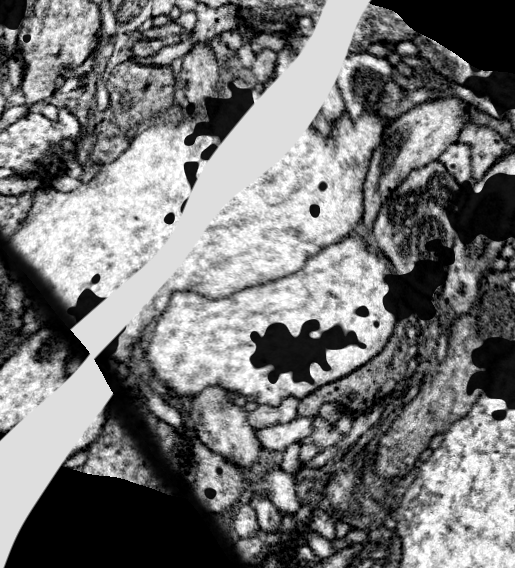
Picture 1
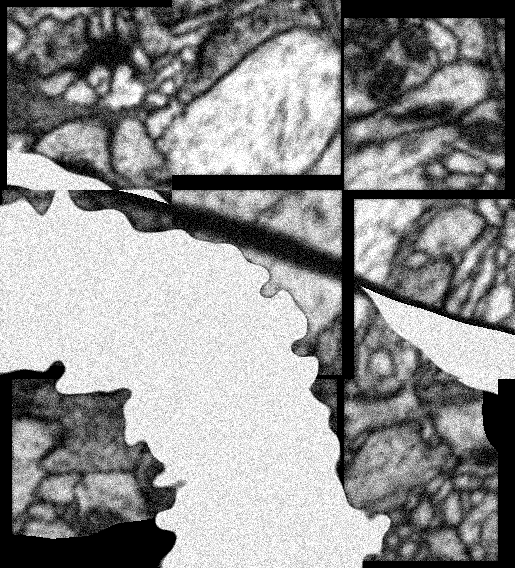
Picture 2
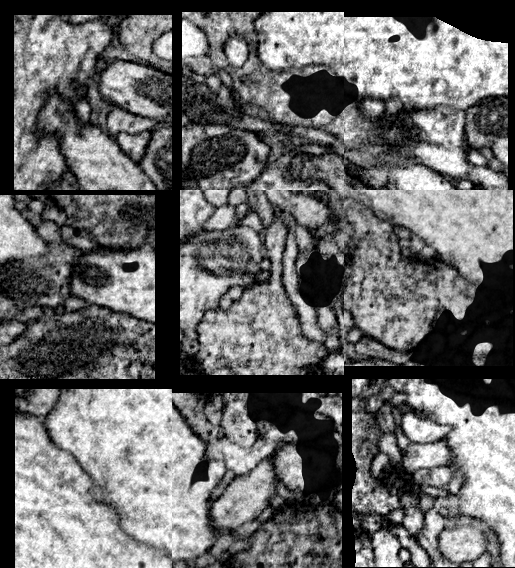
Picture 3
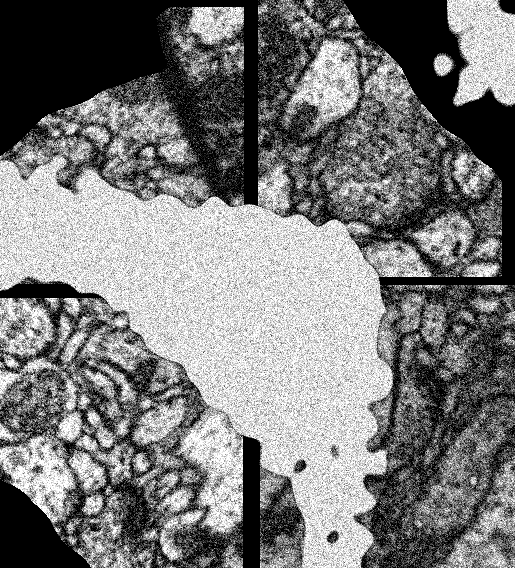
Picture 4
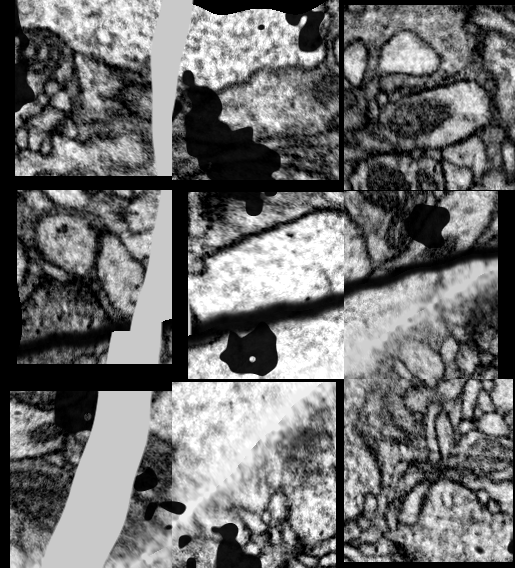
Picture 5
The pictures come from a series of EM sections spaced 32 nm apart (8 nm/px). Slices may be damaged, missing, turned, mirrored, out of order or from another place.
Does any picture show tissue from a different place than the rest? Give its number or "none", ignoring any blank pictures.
none

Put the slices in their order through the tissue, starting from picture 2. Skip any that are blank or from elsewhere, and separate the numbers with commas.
2, 1, 4, 5, 3

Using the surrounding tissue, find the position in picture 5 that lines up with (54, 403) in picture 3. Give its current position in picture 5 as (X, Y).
(370, 250)

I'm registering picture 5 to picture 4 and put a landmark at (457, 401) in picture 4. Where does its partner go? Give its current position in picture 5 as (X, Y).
(181, 160)

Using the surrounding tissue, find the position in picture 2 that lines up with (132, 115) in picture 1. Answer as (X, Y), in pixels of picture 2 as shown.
(374, 348)

